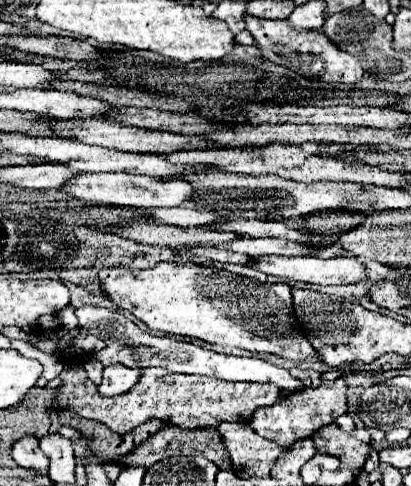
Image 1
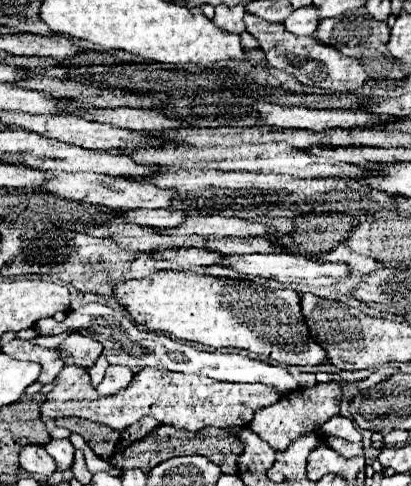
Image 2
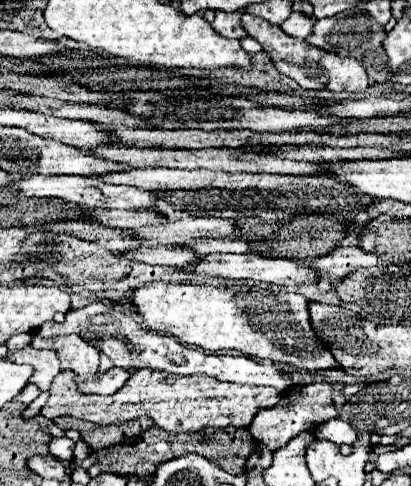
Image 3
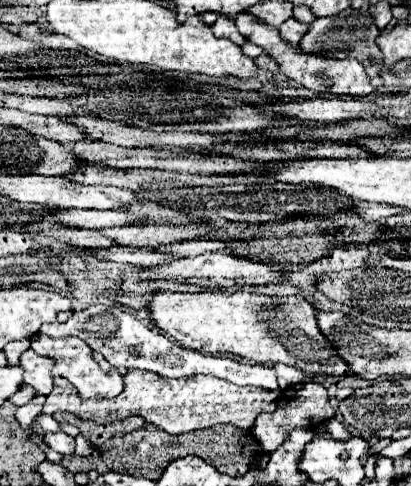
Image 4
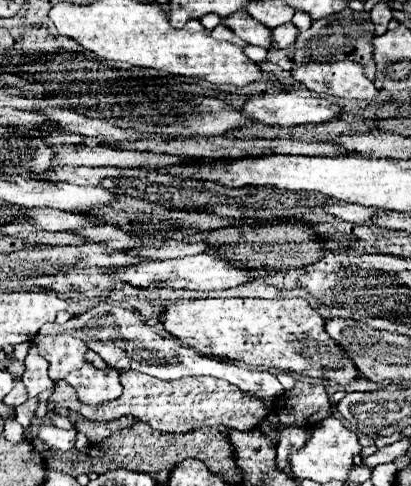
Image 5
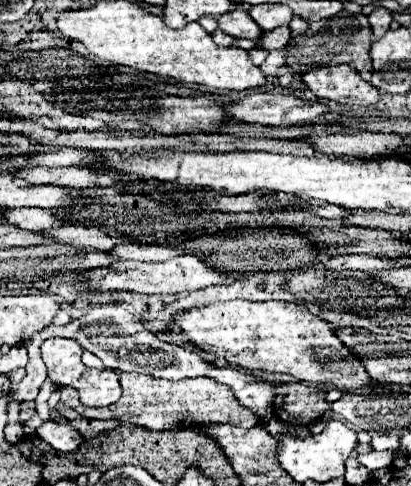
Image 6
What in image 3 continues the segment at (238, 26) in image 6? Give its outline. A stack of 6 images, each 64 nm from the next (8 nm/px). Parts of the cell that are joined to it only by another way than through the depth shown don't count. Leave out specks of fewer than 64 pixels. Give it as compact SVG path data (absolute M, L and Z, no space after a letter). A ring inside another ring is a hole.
M248 12L242 14L242 26L246 28L248 36L256 38L260 42L260 46L268 52L268 56L270 56L272 64L278 68L278 72L290 76L302 88L314 88L314 90L326 88L326 90L332 90L332 92L364 92L366 86L368 86L366 70L354 58L336 56L332 52L320 52L320 48L312 48L308 42L296 40L294 36L284 34L280 26L268 24L266 20L262 20L258 16L252 16Z

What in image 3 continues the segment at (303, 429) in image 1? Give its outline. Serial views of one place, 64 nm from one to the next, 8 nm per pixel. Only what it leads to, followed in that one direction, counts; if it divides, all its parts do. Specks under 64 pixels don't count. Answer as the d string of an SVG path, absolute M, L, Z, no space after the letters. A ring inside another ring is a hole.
M328 382L292 386L288 392L282 394L282 400L276 406L264 408L258 412L248 430L258 442L266 444L272 452L278 448L284 448L284 444L288 444L288 440L292 440L292 436L298 436L300 432L312 432L316 426L338 416L338 410L332 402L332 394L334 394L334 386Z

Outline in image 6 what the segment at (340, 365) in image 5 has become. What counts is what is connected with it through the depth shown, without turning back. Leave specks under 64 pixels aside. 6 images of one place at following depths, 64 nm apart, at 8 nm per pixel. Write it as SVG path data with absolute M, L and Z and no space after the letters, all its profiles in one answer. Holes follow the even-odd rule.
M230 300L174 314L172 324L198 350L224 358L232 366L264 372L286 372L298 382L334 384L352 390L372 384L356 356L334 336L332 324L314 316L304 302Z

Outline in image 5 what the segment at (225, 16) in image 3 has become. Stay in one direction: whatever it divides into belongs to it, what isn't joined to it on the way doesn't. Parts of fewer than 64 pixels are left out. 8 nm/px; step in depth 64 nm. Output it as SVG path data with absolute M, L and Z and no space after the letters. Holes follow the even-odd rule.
M222 22L212 30L212 38L216 38L216 40L228 40L228 42L234 42L234 44L238 44L238 46L246 46L246 42L240 40L232 30L224 28Z

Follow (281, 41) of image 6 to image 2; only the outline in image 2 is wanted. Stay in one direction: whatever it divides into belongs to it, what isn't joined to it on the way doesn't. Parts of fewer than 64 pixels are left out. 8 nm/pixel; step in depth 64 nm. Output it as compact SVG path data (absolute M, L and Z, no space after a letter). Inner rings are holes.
M304 6L294 10L288 20L284 20L284 26L294 32L296 36L312 36L316 32L316 24L320 22L320 18L316 16L316 6Z

